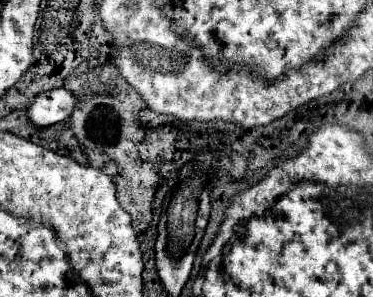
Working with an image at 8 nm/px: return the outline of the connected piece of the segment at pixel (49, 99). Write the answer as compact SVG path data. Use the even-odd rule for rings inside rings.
M51 89L35 95L27 107L27 119L35 127L49 127L61 123L71 115L75 99L67 89Z

